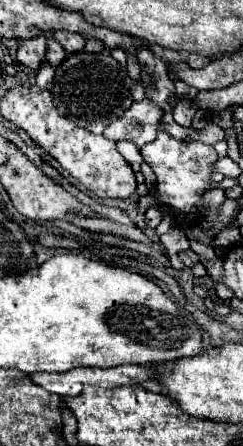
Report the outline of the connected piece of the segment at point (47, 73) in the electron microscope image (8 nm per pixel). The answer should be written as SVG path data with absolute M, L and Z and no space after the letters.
M43 63L43 65L39 67L39 71L37 71L37 87L39 87L39 89L47 89L49 83L51 83L51 79L53 79L53 75L55 75L53 67L51 67L49 63Z

